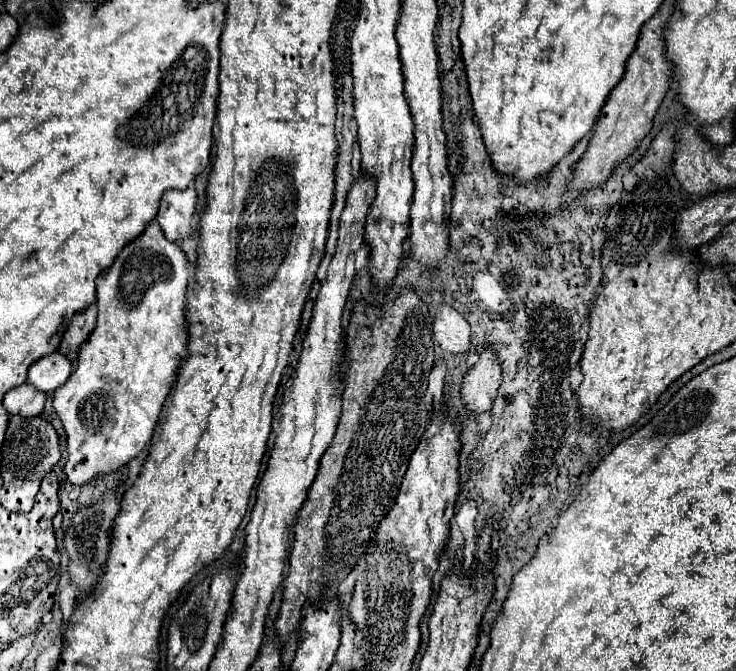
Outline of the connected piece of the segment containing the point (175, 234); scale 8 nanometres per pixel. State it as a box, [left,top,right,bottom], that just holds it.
[157,187,197,243]

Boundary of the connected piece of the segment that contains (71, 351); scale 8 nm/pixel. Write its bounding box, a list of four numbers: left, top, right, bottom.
[59,303,97,359]

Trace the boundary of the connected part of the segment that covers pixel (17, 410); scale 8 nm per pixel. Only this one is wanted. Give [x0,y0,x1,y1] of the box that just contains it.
[3,383,45,417]

